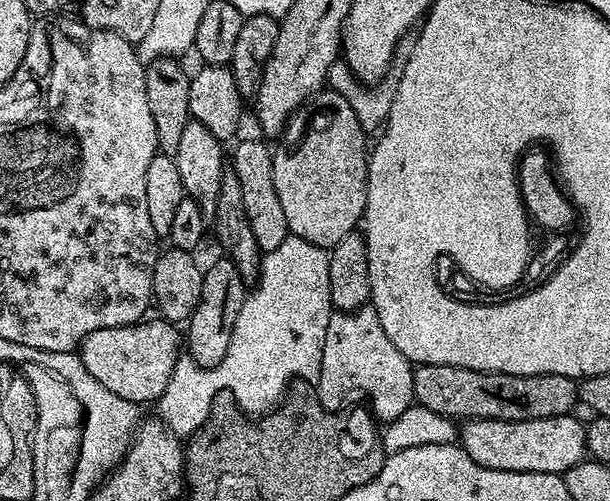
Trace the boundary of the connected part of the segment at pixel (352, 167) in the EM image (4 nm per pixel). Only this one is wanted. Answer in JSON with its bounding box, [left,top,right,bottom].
[272,88,368,248]

